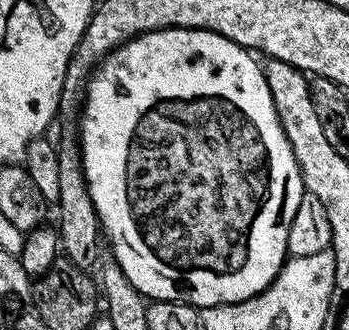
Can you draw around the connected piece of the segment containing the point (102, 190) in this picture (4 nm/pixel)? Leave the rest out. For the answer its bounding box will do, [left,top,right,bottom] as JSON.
[79,26,307,308]

